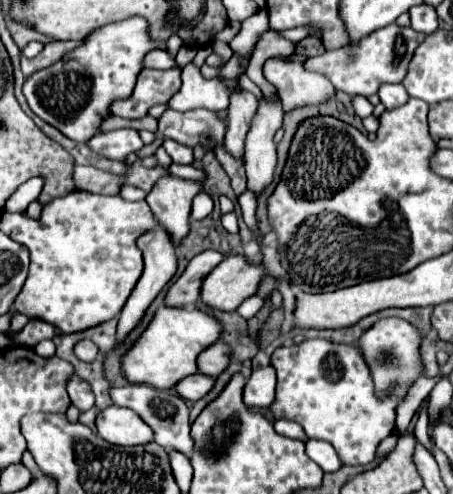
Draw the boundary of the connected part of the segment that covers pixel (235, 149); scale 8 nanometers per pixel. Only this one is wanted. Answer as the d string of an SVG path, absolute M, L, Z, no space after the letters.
M232 89L226 115L224 145L234 157L242 157L244 153L244 133L248 133L248 121L252 121L254 111L256 97L244 89Z

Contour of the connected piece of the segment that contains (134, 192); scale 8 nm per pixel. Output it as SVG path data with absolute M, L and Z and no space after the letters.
M124 185L118 195L120 195L122 199L126 199L126 201L138 201L138 199L144 199L144 197L146 197L146 193L144 193L142 189L132 187L132 185Z

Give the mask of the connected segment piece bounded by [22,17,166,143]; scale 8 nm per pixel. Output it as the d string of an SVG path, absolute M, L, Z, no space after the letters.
M142 17L102 25L60 61L32 73L24 81L22 93L40 119L56 127L68 139L86 143L100 131L102 121L112 115L110 105L132 95L136 77L142 69L140 61L144 53L152 49L166 49L166 43L156 43L148 37L148 25Z

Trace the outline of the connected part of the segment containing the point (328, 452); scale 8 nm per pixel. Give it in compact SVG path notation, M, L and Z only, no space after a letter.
M308 439L306 441L306 453L314 463L318 463L322 467L322 471L332 473L332 471L338 471L342 467L342 463L338 461L332 445L328 445L320 439Z

